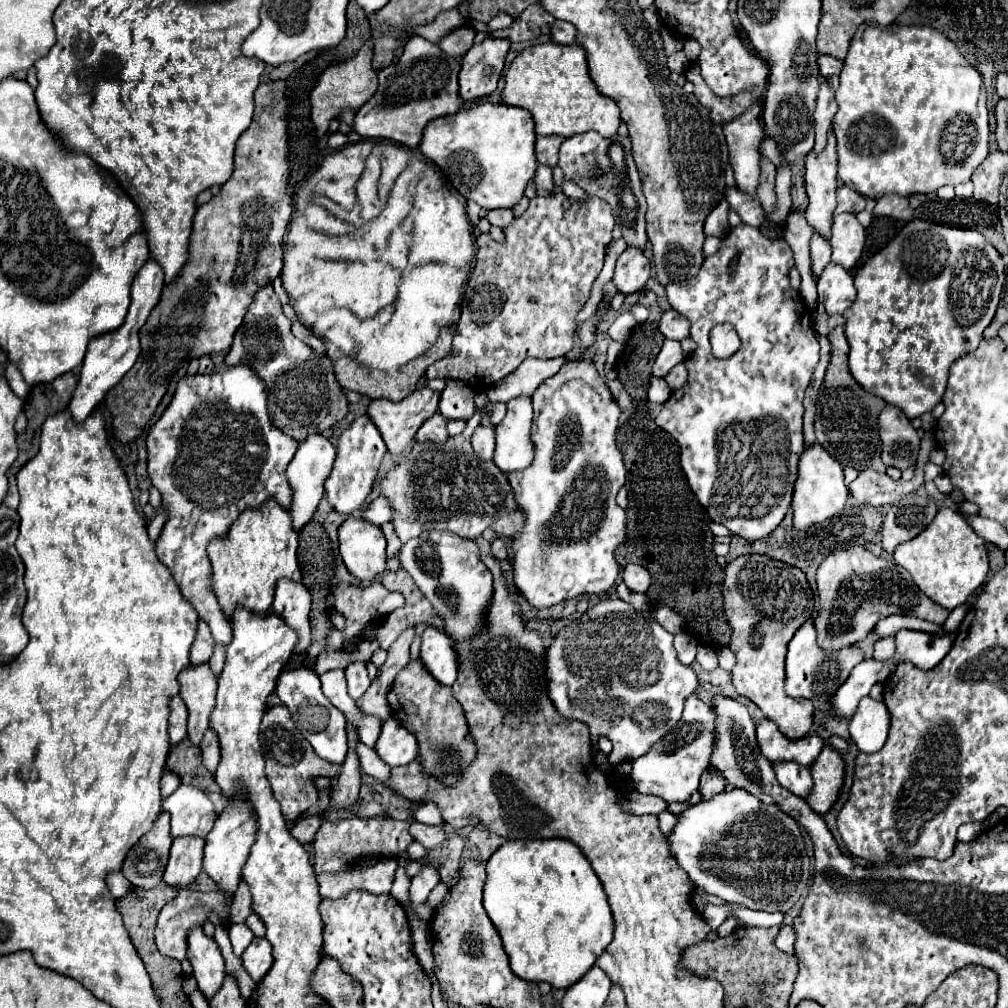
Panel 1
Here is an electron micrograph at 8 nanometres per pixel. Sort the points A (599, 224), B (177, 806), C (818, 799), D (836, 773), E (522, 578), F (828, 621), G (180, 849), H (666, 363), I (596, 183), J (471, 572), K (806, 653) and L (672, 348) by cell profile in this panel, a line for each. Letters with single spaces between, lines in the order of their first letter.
A
B
C D
E
F
G
H L
I
J
K

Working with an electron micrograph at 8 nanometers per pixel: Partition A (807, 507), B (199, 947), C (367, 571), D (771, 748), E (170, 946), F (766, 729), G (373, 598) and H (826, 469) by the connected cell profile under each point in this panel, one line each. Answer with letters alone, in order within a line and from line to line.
A H
B
C
D F
E
G

